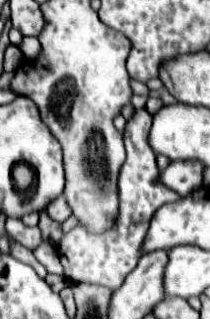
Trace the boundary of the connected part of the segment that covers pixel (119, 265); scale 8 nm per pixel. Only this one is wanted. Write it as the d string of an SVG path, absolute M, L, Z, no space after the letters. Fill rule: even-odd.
M135 110L135 116L127 122L125 128L125 148L127 158L119 170L119 214L117 224L103 232L91 234L83 226L75 226L57 242L59 258L65 268L65 276L73 282L89 282L99 284L111 290L117 290L125 276L137 266L143 256L143 240L149 230L149 220L165 202L173 202L179 198L173 190L167 190L159 182L159 168L155 164L155 152L149 146L149 130L151 130L151 114L147 110Z

